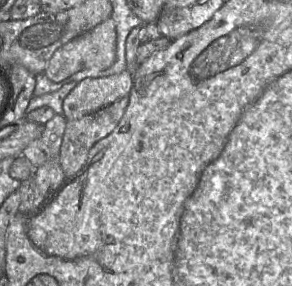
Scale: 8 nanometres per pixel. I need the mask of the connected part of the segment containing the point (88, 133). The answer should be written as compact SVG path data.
M125 96L95 113L67 121L59 154L66 180L82 170L90 149L116 128L128 105L129 96Z

